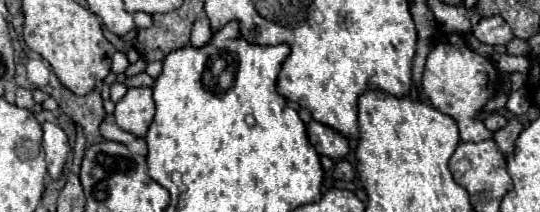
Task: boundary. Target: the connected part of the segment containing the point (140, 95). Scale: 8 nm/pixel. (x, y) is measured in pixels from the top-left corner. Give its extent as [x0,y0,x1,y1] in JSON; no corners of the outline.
[116,88,154,136]

